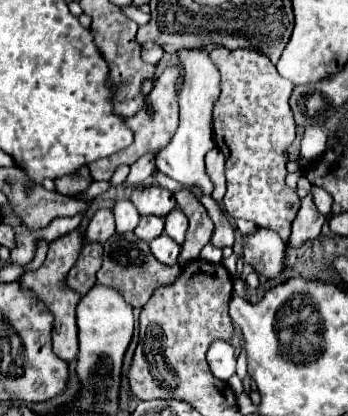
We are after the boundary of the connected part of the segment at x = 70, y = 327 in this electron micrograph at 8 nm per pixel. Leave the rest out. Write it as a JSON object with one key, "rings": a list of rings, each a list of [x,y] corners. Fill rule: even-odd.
{"rings":[[[72,231],[60,239],[56,239],[54,243],[50,243],[50,249],[48,249],[48,255],[46,255],[46,261],[42,263],[42,267],[38,271],[28,271],[22,275],[20,283],[24,289],[32,289],[40,299],[42,303],[46,303],[46,307],[52,311],[54,315],[54,331],[52,331],[52,341],[54,341],[54,353],[70,363],[76,355],[78,355],[78,329],[76,329],[76,305],[80,301],[80,295],[70,291],[70,287],[66,287],[66,275],[68,271],[72,269],[72,265],[76,263],[78,259],[78,253],[82,249],[82,243],[80,243],[80,233],[78,231]]]}

